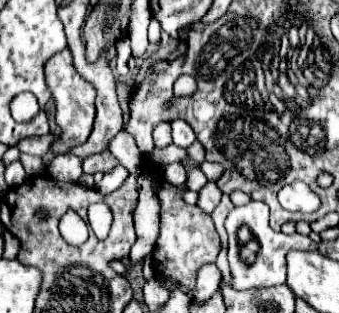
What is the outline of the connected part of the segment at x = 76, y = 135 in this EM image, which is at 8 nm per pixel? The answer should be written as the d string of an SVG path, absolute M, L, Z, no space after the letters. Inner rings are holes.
M68 48L58 52L56 56L52 56L50 62L46 64L46 82L48 82L48 88L56 102L56 124L62 128L62 136L52 142L50 152L64 154L64 152L72 150L74 146L80 146L88 140L88 136L92 132L94 114L96 114L96 110L94 110L96 90L94 90L94 86L90 86L90 82L82 80L82 76L74 70L72 56L70 56Z

